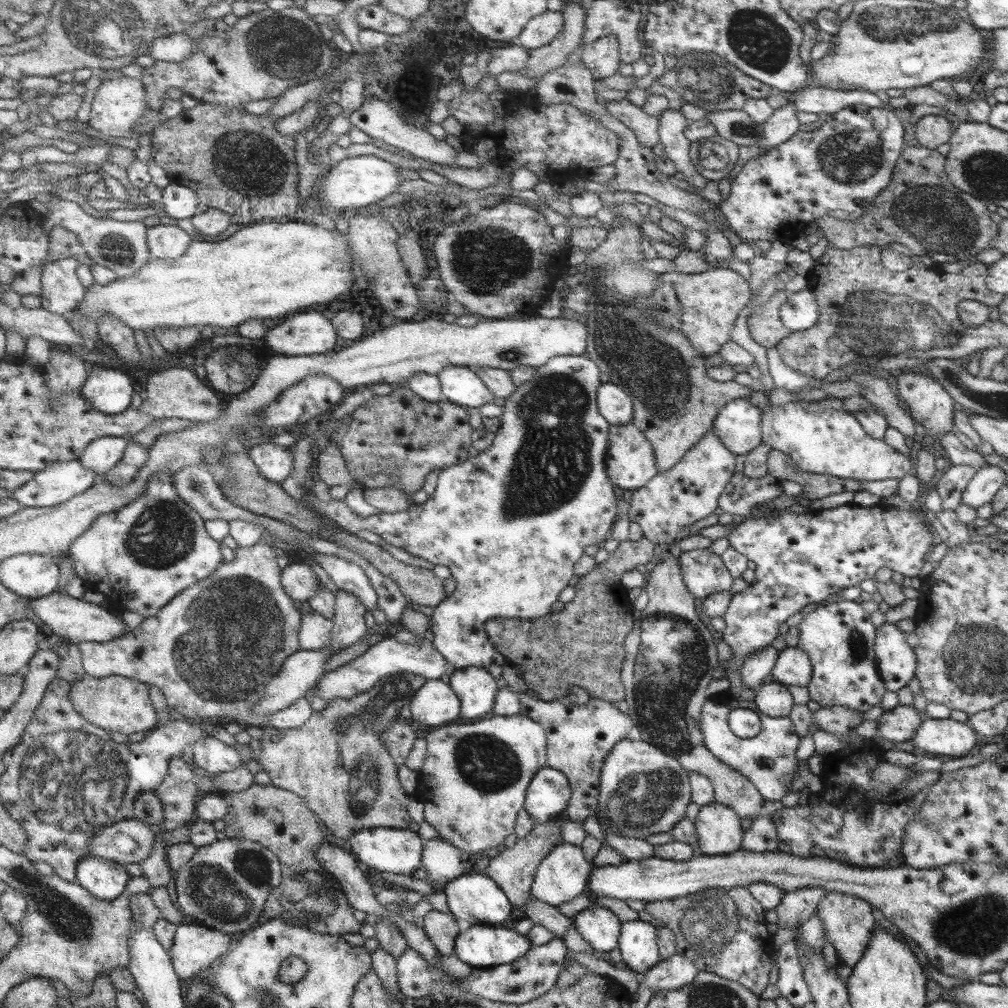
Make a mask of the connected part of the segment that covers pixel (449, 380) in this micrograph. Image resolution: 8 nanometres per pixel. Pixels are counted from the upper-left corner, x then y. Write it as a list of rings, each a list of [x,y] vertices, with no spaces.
[[[450,366],[440,375],[447,400],[466,408],[480,408],[494,402],[494,392],[475,369]]]

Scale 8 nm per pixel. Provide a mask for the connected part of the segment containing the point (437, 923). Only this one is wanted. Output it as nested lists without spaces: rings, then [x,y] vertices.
[[[435,908],[424,918],[423,924],[431,941],[444,956],[457,954],[457,942],[463,933],[457,918],[452,918],[451,914],[444,914]]]

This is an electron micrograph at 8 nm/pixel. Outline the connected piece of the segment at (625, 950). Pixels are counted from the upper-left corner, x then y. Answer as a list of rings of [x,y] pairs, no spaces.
[[[637,919],[622,923],[620,949],[624,963],[639,977],[653,969],[662,959],[658,945],[657,928]]]

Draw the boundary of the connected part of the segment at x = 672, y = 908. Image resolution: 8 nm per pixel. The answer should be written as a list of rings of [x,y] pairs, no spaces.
[[[748,888],[708,889],[678,899],[644,902],[645,912],[664,922],[675,934],[677,953],[686,957],[698,971],[732,979],[760,997],[768,986],[772,970],[770,954],[775,942],[764,922],[764,910]]]

